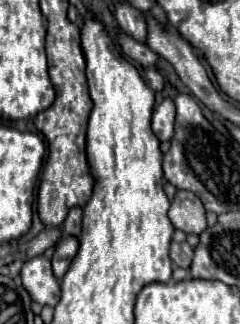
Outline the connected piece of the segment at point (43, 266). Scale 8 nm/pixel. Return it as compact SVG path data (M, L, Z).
M43 255L29 259L21 269L23 287L29 291L31 299L41 305L55 307L61 295L59 281L53 275L51 261L47 261Z

